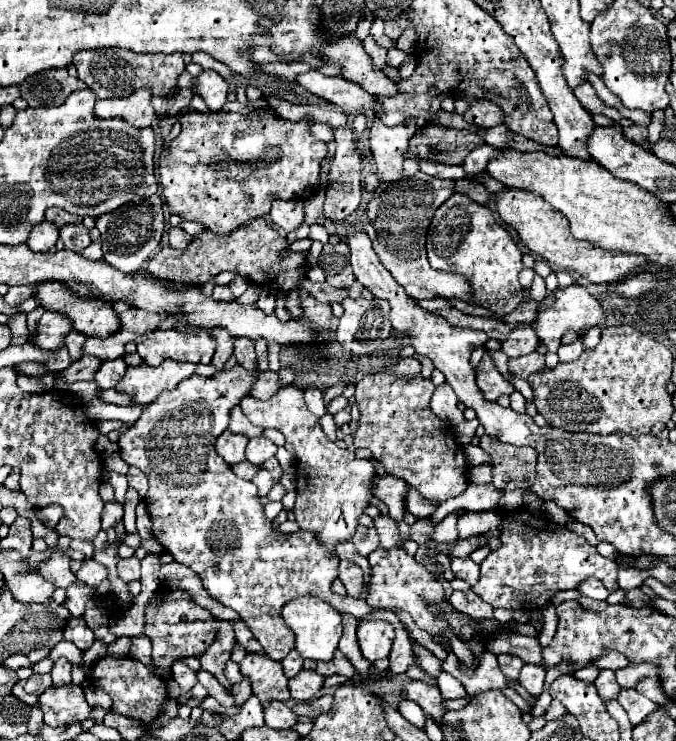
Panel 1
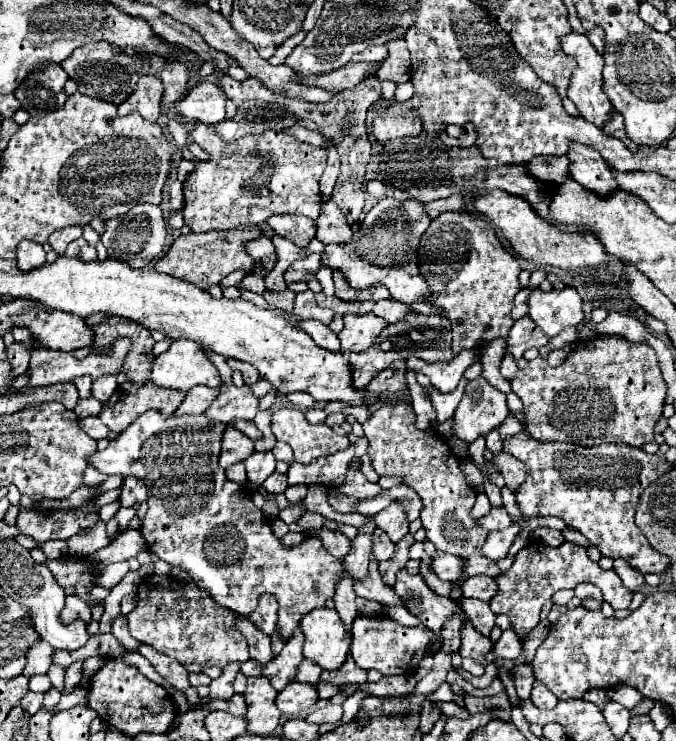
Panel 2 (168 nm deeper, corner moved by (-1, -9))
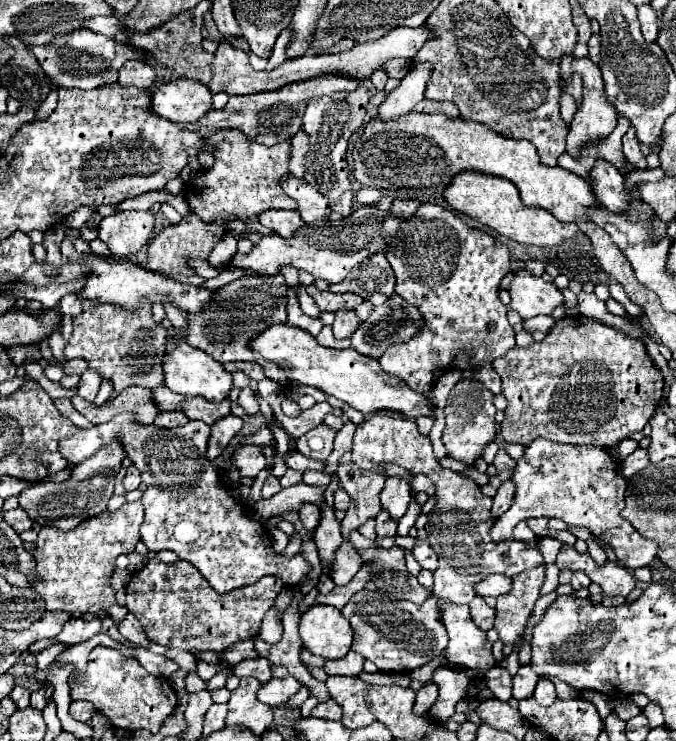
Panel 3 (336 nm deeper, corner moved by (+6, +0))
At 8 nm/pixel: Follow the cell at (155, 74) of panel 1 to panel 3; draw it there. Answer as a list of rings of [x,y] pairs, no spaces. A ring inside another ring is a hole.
[[[75,30],[71,34],[59,34],[45,46],[27,46],[47,76],[51,76],[63,88],[81,88],[91,90],[103,84],[115,84],[119,78],[119,70],[127,60],[141,60],[143,54],[135,48],[127,48],[125,44],[113,42],[103,34],[95,34],[91,30]]]

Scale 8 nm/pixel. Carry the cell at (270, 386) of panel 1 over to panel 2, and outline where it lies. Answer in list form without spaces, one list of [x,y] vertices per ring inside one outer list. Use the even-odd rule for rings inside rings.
[[[202,348],[204,353],[208,355],[208,358],[214,363],[214,366],[218,369],[220,377],[222,377],[222,389],[220,394],[214,403],[208,407],[208,415],[214,419],[214,421],[220,421],[220,423],[230,423],[234,419],[254,419],[256,417],[256,411],[258,411],[258,405],[260,405],[260,397],[256,397],[252,393],[250,387],[234,387],[231,379],[231,369],[227,364],[227,359],[218,355],[212,351],[207,351]]]

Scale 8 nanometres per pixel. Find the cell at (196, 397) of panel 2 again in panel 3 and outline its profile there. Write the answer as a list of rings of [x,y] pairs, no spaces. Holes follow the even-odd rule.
[[[167,412],[167,414],[157,414],[155,418],[155,426],[157,428],[177,428],[177,426],[183,426],[187,424],[187,416],[183,416],[183,412]]]

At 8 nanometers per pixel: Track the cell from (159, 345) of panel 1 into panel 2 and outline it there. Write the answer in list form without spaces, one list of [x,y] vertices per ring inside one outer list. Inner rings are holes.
[[[172,341],[170,349],[154,357],[152,383],[188,391],[194,385],[220,387],[220,375],[202,347],[194,341]]]

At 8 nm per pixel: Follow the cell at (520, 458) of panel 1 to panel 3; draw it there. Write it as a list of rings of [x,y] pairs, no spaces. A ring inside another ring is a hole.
[[[499,450],[497,452],[497,456],[495,456],[495,468],[497,468],[497,472],[503,472],[503,470],[513,470],[515,468],[515,460],[505,452],[505,450]]]

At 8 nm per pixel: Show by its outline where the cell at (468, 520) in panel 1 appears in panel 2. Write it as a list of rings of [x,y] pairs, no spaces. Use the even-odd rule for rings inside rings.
[[[496,507],[486,517],[478,519],[478,527],[486,529],[486,531],[502,531],[502,529],[510,527],[510,523],[512,523],[512,519],[506,513],[506,509],[496,509]]]

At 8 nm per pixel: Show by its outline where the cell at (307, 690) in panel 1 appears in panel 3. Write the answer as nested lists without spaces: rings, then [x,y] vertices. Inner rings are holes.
[[[293,676],[271,678],[267,684],[263,684],[259,688],[257,700],[263,704],[269,704],[269,706],[279,706],[279,704],[287,702],[299,688],[301,688],[301,684]]]

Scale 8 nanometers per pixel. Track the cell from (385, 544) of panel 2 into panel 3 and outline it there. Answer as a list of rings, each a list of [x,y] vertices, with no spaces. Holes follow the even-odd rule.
[[[385,510],[377,514],[377,536],[397,536],[397,520],[391,520]]]

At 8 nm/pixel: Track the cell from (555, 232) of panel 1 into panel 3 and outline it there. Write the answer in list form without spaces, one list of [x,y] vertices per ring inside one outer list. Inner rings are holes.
[[[459,172],[451,180],[451,184],[445,188],[443,198],[453,210],[467,214],[473,220],[479,220],[481,224],[489,226],[497,234],[507,236],[521,244],[535,244],[535,246],[551,248],[555,244],[561,244],[567,238],[573,238],[579,230],[575,228],[575,224],[561,222],[543,208],[523,206],[515,184],[511,184],[509,180],[501,180],[501,176],[487,176],[479,172]]]

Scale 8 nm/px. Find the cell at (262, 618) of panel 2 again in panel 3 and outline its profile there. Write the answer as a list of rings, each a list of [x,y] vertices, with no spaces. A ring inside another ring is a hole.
[[[151,558],[131,576],[125,590],[127,610],[135,614],[153,644],[197,652],[223,652],[235,642],[257,636],[265,612],[283,590],[283,580],[279,580],[279,576],[265,576],[255,584],[219,594],[203,580],[201,572],[185,560],[165,564],[159,558]]]

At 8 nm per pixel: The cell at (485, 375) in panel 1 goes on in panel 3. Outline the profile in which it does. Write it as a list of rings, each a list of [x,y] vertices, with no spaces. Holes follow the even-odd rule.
[[[461,380],[449,392],[447,406],[445,406],[445,418],[447,418],[447,424],[443,430],[443,442],[447,448],[447,456],[473,466],[473,462],[483,456],[485,446],[491,444],[497,434],[493,394],[477,380]]]

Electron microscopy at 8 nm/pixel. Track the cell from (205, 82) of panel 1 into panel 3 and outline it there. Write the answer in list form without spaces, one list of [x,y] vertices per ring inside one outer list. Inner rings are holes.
[[[173,80],[151,92],[151,112],[169,122],[197,122],[211,110],[211,92],[195,80]]]

